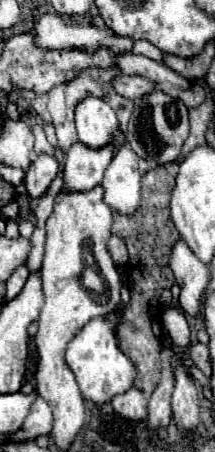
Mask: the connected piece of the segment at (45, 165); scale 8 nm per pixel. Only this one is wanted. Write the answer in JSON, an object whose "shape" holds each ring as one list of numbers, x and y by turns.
{"shape":[[39,154,33,160,33,164,29,166,27,178,25,178,25,188,27,188,29,196,31,198,41,198,59,172,61,172,61,166,59,166,55,156]]}

